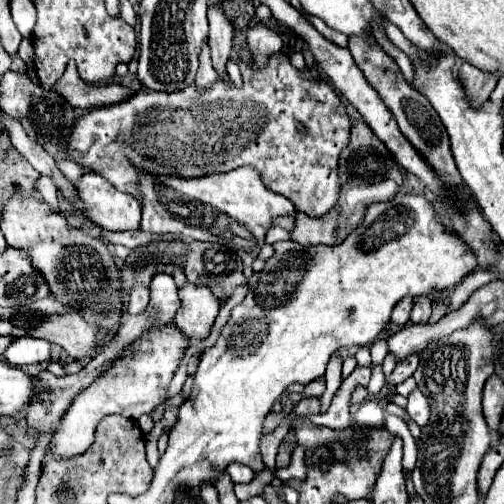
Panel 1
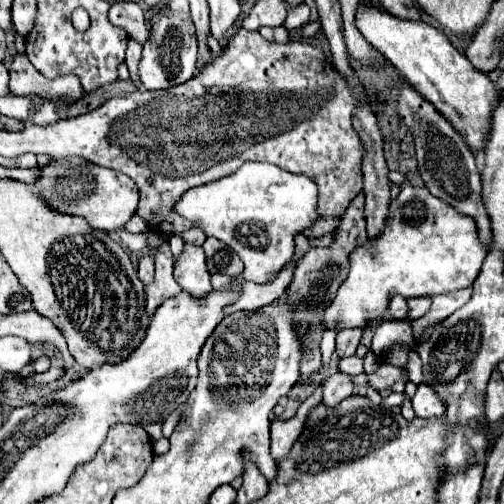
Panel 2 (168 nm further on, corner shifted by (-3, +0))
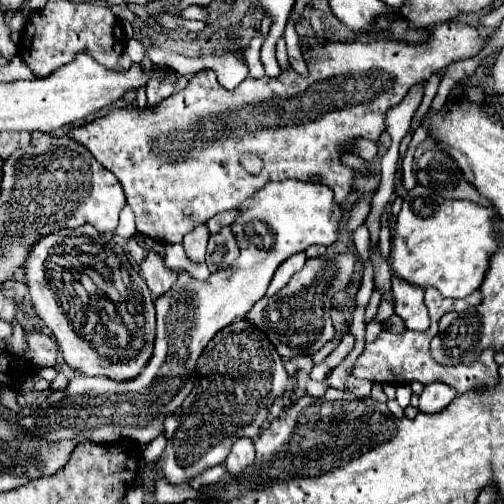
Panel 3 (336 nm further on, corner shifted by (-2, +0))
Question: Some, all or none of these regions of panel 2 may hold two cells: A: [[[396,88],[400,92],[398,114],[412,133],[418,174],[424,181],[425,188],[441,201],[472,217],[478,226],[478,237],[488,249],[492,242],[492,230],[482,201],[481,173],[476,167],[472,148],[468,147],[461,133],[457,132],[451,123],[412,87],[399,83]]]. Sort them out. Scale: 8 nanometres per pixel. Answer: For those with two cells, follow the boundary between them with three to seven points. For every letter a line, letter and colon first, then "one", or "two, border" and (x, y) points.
A: one

